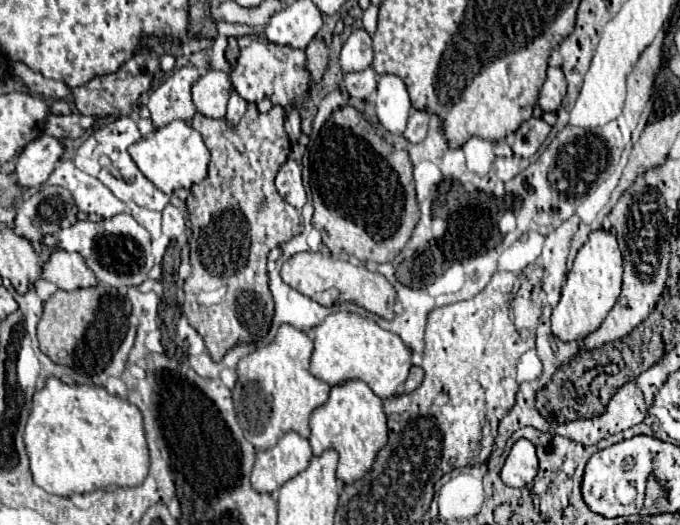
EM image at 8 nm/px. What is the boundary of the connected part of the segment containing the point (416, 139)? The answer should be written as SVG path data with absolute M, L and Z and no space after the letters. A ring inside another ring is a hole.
M414 110L410 114L410 120L408 120L408 128L404 132L404 138L412 144L420 144L424 138L426 138L426 132L428 132L428 114L426 112L420 112L420 110Z

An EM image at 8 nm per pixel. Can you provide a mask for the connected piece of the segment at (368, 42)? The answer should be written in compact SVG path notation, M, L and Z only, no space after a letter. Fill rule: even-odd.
M354 30L340 52L340 68L344 74L372 66L372 38L366 30Z

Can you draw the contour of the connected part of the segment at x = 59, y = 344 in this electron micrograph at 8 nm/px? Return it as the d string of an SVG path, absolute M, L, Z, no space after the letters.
M106 284L80 290L56 290L44 304L42 320L38 322L40 350L56 364L72 366L76 374L100 374L116 354L128 330L130 302L118 296L118 290Z

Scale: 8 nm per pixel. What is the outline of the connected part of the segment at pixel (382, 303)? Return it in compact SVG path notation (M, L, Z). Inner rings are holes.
M304 252L288 258L282 266L282 280L288 286L294 286L300 294L306 294L308 298L314 298L320 306L334 306L344 302L354 302L362 306L364 310L378 314L384 320L392 320L396 316L394 304L396 304L396 290L382 274L372 274L366 270L364 264L352 264L348 260L340 258L328 258L320 252Z

